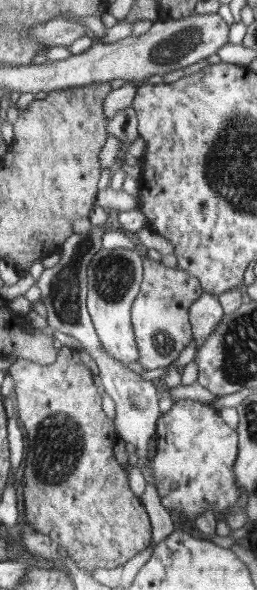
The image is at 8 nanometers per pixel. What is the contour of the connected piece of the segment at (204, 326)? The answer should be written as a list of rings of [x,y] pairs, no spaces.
[[[207,292],[191,307],[190,323],[194,331],[196,349],[214,333],[224,315],[219,297]]]

